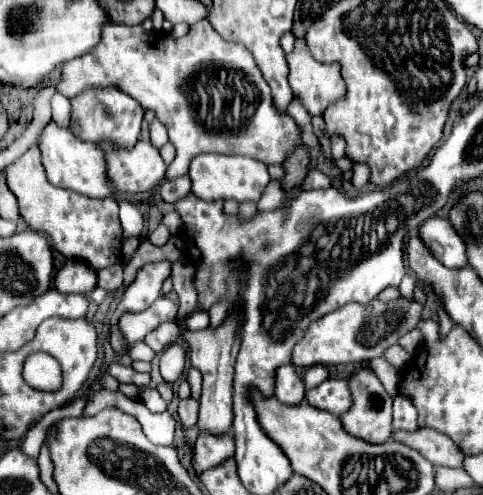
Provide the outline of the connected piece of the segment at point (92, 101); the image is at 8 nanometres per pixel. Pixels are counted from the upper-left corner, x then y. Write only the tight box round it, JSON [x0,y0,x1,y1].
[71,86,143,148]

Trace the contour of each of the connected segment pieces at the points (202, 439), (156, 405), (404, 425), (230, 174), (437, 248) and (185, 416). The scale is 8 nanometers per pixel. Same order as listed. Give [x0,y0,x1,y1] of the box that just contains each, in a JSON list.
[[193,434,235,474],[139,388,167,412],[393,396,417,430],[189,154,269,202],[419,216,467,268],[179,396,199,428]]

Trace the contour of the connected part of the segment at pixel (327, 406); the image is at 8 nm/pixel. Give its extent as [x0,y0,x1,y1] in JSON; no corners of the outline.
[305,378,351,416]

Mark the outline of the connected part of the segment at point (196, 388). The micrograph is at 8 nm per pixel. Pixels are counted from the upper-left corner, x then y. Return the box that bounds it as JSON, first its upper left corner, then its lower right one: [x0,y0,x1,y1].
[187,368,201,398]

